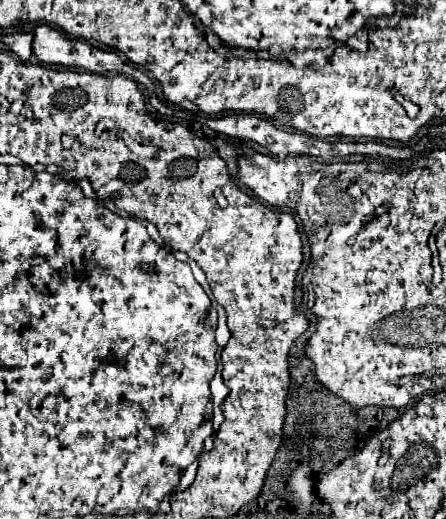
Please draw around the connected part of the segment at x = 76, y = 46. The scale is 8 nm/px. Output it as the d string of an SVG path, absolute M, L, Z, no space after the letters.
M39 25L35 29L33 55L47 65L65 65L65 68L79 67L80 69L87 69L91 73L99 73L99 75L105 75L105 73L125 73L125 75L129 75L129 73L133 73L133 67L129 63L125 63L117 53L97 49L87 41L69 39L61 31L57 31L49 25Z

